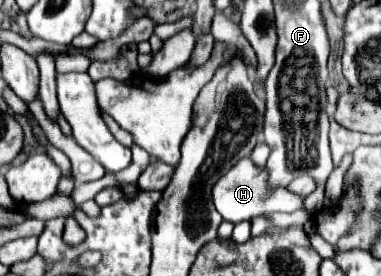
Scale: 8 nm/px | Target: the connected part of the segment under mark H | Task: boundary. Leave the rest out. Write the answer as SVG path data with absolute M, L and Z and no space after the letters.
M243 158L235 164L215 186L213 186L213 202L217 202L217 212L227 222L241 222L251 220L253 216L261 216L267 212L295 212L303 208L303 200L285 188L269 190L267 188L267 172L253 166L249 158Z

